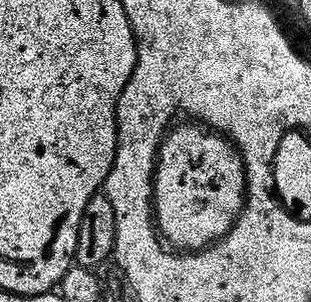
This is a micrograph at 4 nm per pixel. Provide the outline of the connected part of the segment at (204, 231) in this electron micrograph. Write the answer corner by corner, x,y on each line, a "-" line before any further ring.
196,119
188,125
192,126
173,129
159,151
153,181
154,218
163,237
180,230
180,254
209,254
236,223
246,192
244,172
249,163
238,156
238,146
233,146
236,138
226,141

